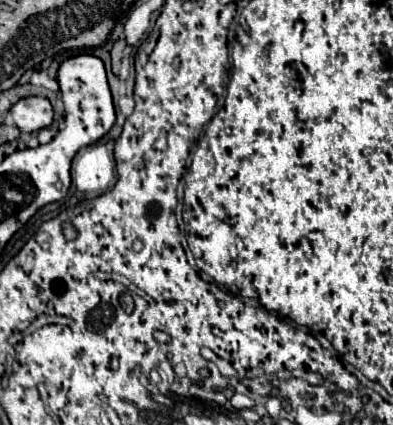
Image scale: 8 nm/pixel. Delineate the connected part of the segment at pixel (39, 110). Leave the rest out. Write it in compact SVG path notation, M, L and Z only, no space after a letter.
M25 97L17 101L11 107L11 115L23 133L37 133L53 123L51 103L43 97Z

